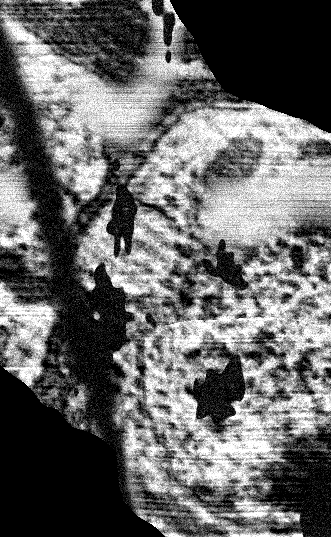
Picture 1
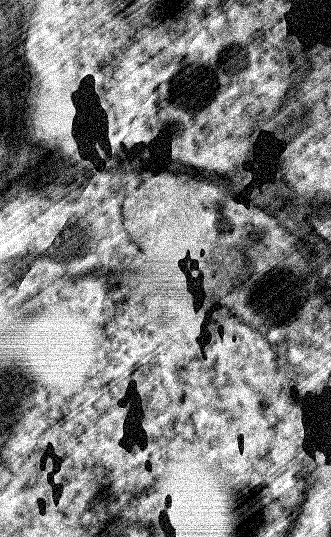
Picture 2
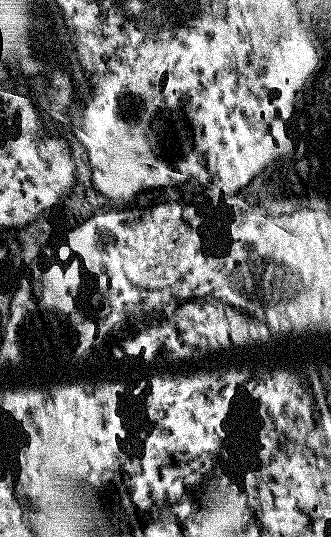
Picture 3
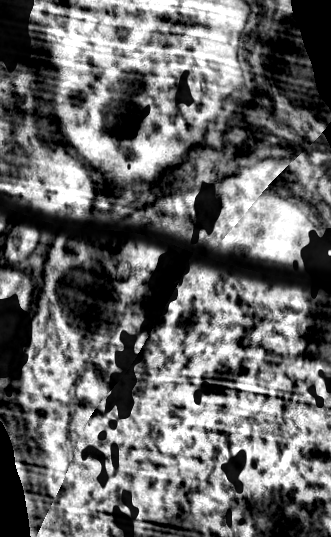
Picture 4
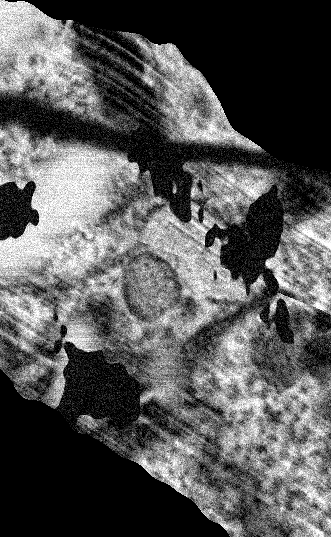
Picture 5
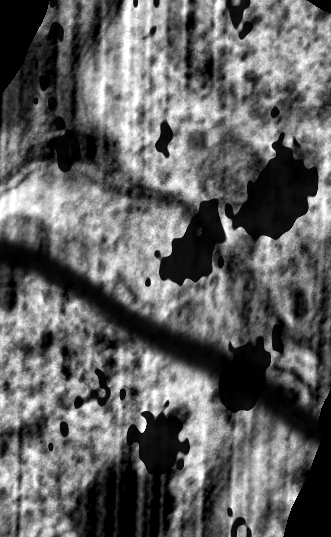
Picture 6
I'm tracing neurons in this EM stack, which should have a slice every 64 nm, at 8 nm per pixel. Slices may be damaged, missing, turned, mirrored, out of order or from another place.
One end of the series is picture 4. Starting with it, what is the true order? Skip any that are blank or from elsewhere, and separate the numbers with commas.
4, 3, 2, 1, 5, 6

